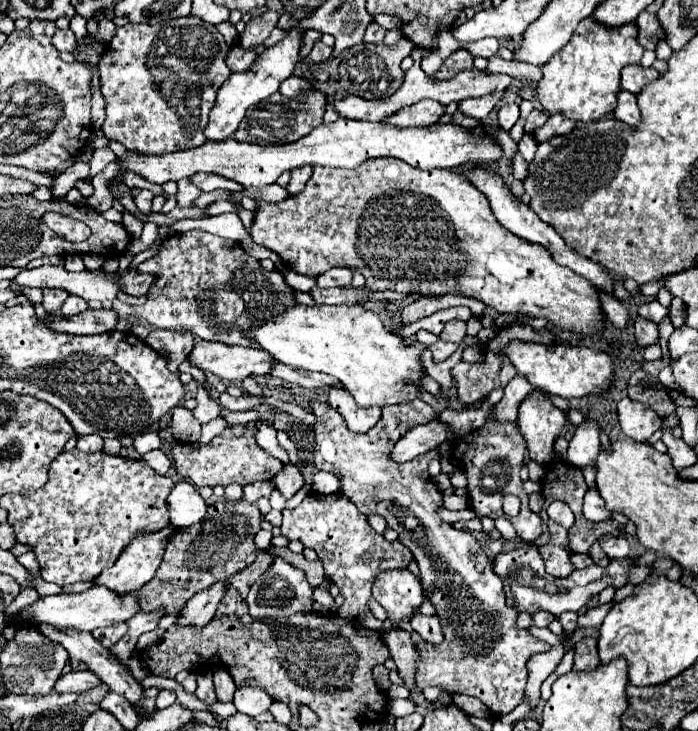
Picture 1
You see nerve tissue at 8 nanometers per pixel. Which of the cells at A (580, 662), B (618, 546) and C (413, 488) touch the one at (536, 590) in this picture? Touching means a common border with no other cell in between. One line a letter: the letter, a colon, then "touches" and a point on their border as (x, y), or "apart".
A: apart
B: touches (627, 554)
C: touches (495, 572)

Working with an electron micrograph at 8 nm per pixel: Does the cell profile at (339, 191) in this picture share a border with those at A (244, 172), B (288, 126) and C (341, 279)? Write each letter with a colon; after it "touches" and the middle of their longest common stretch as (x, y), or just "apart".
A: touches (382, 157)
B: apart
C: touches (334, 267)

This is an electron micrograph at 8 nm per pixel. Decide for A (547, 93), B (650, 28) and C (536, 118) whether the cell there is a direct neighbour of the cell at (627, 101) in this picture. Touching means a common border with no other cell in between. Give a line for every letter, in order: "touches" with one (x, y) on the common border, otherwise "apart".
A: touches (616, 102)
B: apart
C: apart

